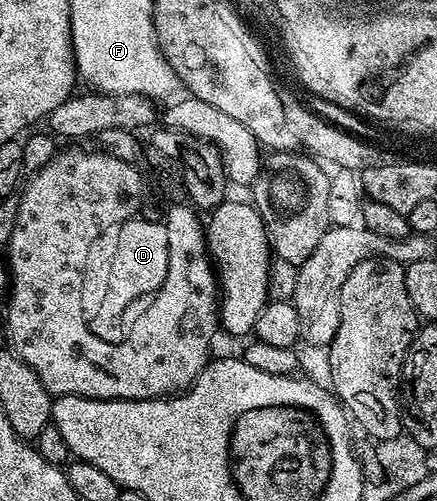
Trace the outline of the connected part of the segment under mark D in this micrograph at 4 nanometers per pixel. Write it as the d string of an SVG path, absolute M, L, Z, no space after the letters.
M134 216L116 227L113 236L109 283L106 284L97 307L94 310L92 307L87 318L91 332L95 332L99 340L107 340L107 344L119 344L125 341L127 330L121 325L125 322L125 313L128 312L129 306L135 305L144 294L156 295L165 285L169 267L169 233L164 221Z

